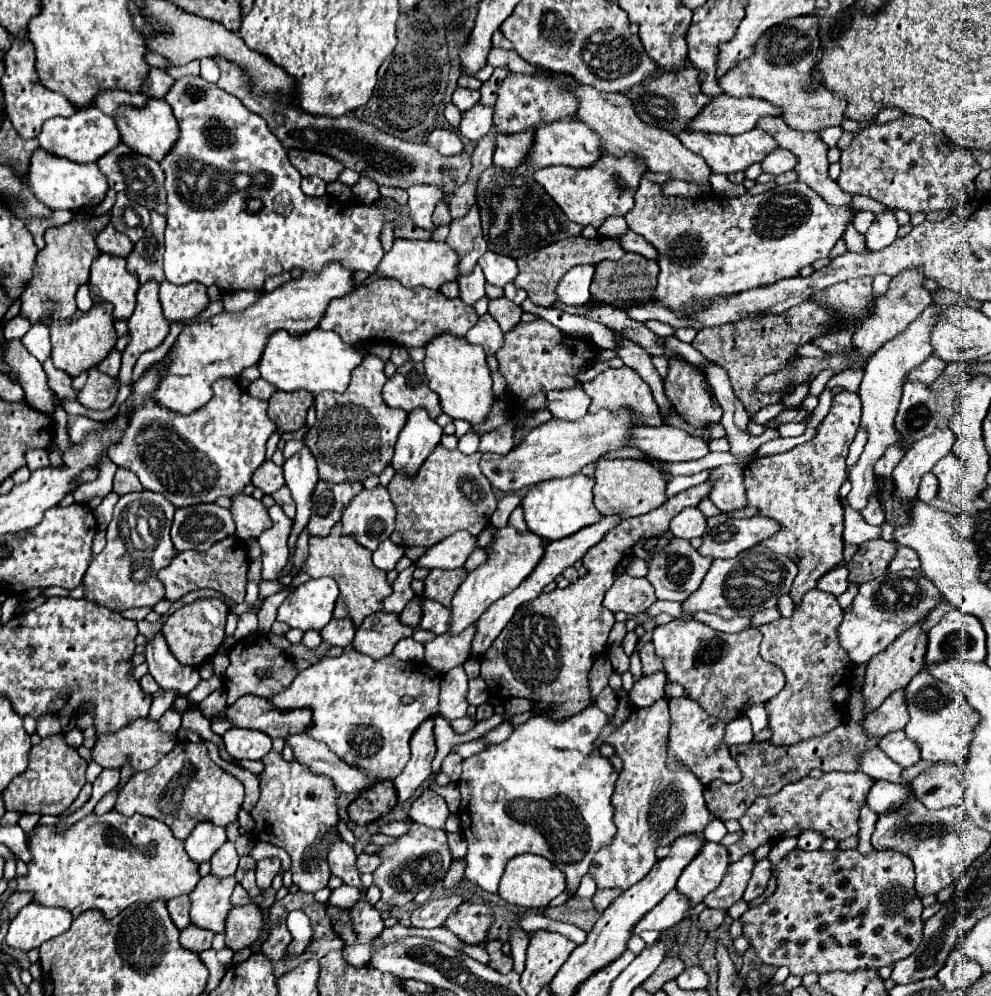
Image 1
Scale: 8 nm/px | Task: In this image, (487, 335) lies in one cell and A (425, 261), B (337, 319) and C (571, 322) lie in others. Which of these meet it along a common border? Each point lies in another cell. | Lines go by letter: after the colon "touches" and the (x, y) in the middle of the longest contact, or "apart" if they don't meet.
A: apart
B: touches (472, 327)
C: apart

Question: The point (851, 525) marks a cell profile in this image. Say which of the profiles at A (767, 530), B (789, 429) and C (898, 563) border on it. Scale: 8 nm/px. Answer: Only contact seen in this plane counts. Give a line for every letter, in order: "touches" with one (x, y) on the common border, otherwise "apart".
A: apart
B: apart
C: apart

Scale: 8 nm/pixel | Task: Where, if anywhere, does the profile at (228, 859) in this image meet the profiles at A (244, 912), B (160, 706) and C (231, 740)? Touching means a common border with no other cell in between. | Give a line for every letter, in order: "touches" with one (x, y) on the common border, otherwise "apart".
A: apart
B: apart
C: apart

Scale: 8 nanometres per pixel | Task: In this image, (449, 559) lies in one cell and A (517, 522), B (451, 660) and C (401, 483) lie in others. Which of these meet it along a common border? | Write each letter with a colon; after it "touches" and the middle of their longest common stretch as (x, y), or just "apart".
A: apart
B: apart
C: touches (452, 534)

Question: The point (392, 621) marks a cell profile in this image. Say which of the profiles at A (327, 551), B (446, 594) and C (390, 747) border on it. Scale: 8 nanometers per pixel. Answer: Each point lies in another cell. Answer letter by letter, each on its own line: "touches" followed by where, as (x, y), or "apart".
A: touches (368, 617)
B: apart
C: touches (371, 656)

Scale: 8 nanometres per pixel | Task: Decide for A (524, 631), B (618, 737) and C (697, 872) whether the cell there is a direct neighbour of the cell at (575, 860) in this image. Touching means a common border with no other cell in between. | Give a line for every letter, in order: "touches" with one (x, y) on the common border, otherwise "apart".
A: touches (565, 718)
B: touches (613, 821)
C: apart

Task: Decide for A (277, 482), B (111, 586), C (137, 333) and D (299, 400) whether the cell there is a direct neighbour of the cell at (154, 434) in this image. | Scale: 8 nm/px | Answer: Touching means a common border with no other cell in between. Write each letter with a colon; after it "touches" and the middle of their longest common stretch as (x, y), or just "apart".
A: touches (256, 470)
B: touches (162, 496)
C: touches (129, 396)
D: touches (270, 418)

